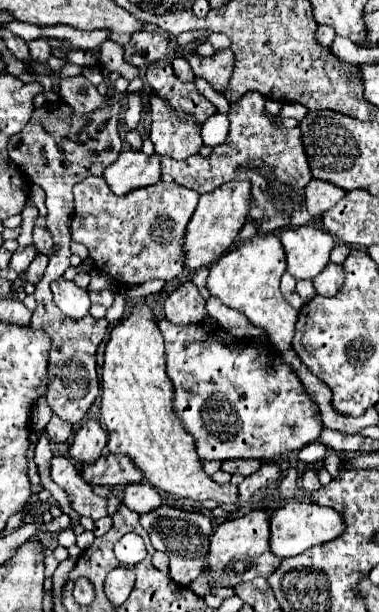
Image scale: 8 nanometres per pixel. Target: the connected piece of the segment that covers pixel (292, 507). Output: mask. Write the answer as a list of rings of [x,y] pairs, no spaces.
[[[287,502],[287,504],[279,506],[277,510],[273,510],[273,514],[269,518],[269,526],[271,526],[269,546],[277,558],[297,556],[297,554],[309,550],[311,546],[337,538],[345,530],[345,522],[343,522],[341,514],[337,514],[335,510],[325,508],[325,506],[315,506],[311,502]]]

